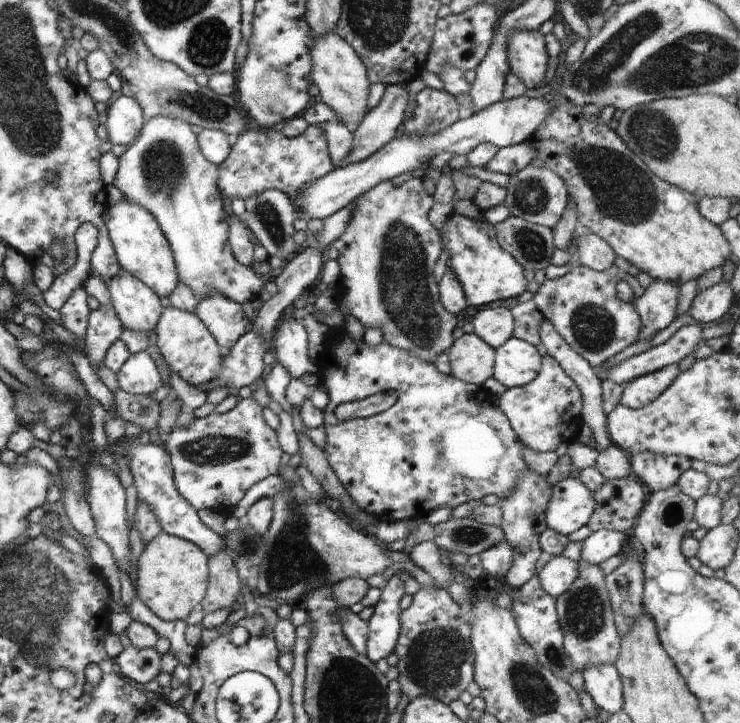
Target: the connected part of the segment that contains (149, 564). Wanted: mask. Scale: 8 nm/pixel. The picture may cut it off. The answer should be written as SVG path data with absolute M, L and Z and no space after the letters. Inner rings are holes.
M160 533L144 548L138 560L136 591L155 616L164 621L185 621L193 608L202 603L208 587L208 558L186 540Z

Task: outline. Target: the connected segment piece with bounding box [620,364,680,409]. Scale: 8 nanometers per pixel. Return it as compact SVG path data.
M670 364L666 368L628 382L623 386L620 405L640 409L651 404L672 385L678 374L680 374L678 364Z

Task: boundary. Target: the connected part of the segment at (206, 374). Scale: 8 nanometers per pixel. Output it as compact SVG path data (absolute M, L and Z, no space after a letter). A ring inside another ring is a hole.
M172 306L163 308L162 316L156 324L156 340L156 346L168 371L178 374L184 382L200 390L205 390L222 368L222 349L212 338L208 328L192 312Z

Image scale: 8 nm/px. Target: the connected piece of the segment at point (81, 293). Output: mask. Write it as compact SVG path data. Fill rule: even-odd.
M84 287L76 288L70 298L64 302L60 310L60 325L73 333L78 341L74 344L74 350L81 351L84 336L87 333L90 308L88 307L88 292Z

